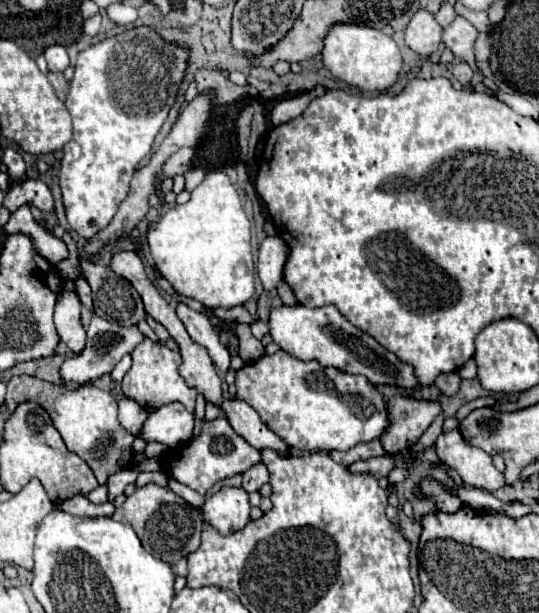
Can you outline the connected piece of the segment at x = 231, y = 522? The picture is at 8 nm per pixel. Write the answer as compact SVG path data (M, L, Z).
M223 488L205 500L203 518L221 534L233 534L251 520L249 510L249 496L243 488Z

